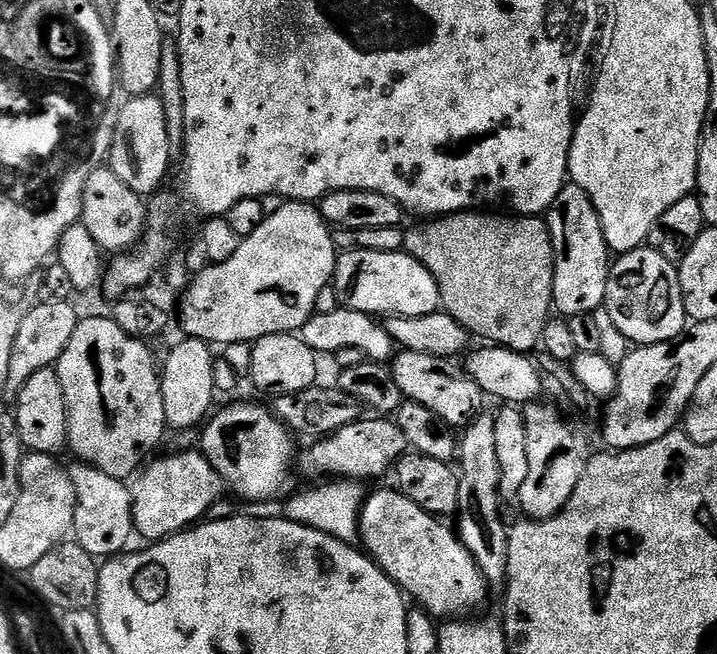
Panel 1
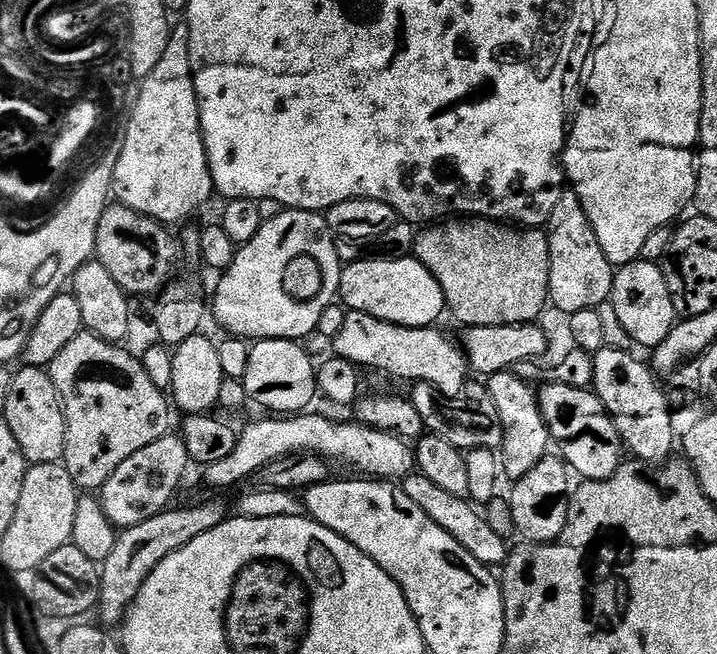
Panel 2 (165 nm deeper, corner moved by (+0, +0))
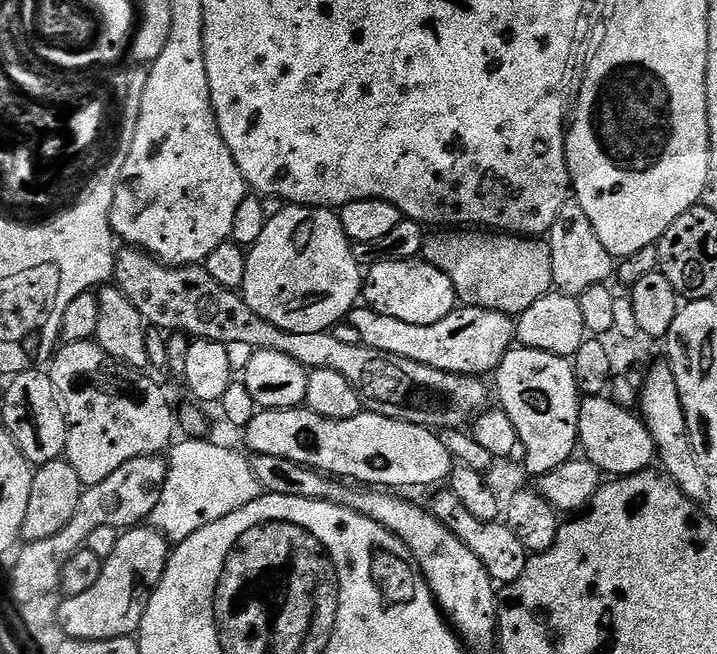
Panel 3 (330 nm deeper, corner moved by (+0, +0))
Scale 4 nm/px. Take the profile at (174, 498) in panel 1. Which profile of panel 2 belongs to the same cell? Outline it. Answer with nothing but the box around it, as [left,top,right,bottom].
[207,414,417,488]

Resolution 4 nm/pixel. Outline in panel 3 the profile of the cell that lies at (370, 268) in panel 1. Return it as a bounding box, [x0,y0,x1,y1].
[362,258,458,326]

